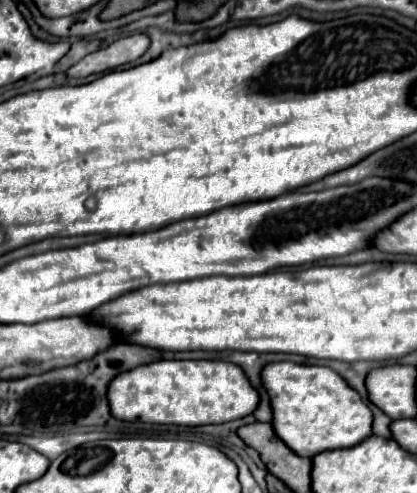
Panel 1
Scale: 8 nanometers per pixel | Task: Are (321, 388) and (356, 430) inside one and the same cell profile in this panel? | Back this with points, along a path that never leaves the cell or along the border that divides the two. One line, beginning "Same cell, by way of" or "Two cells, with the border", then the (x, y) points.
Same cell, by way of (354, 423), (363, 423), (357, 431)

